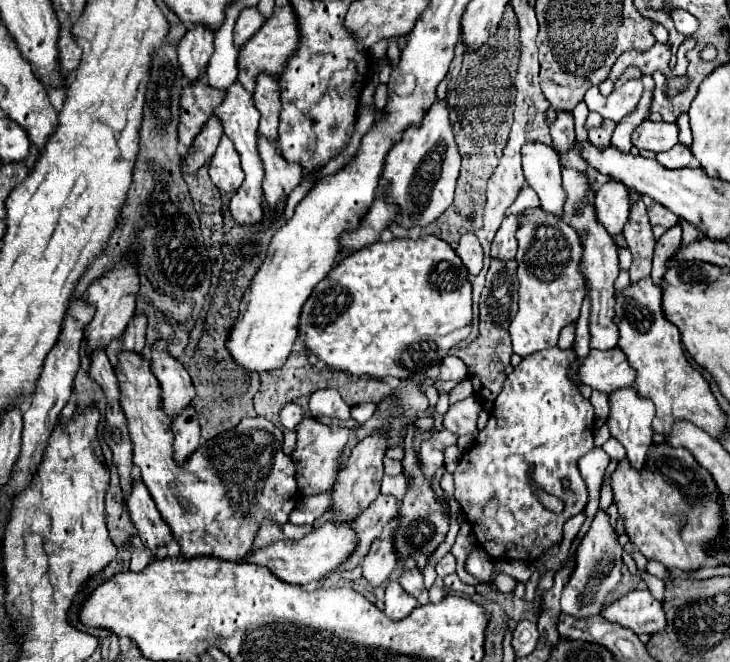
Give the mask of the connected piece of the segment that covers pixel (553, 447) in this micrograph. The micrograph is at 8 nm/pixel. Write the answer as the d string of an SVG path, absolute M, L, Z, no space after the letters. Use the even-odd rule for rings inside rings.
M558 347L538 351L522 359L518 367L506 377L500 395L494 401L488 425L480 431L474 445L460 457L460 463L454 471L456 499L462 505L462 511L474 531L478 545L492 559L518 559L526 563L538 561L550 547L562 541L564 523L582 513L588 503L588 489L580 471L576 467L578 459L594 449L594 407L584 399L574 383L568 379L568 367L574 361L574 349L562 351ZM562 479L570 481L570 487L562 487ZM540 487L546 493L562 499L566 503L562 513L548 511L536 497L534 489Z

